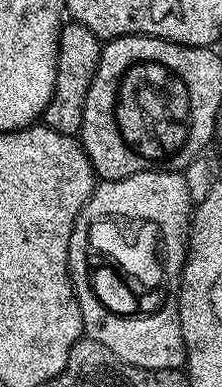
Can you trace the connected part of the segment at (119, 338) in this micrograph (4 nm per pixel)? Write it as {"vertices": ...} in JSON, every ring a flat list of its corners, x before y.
{"vertices":[[76,278,74,285,86,338,105,345,105,349,109,349,109,353,113,353,123,363,146,371,178,371,186,364,187,350,183,344,183,334,179,324,179,308,174,302,164,302,161,311,154,312,150,318,116,319,99,308,95,299,89,297,88,283,85,280]]}

